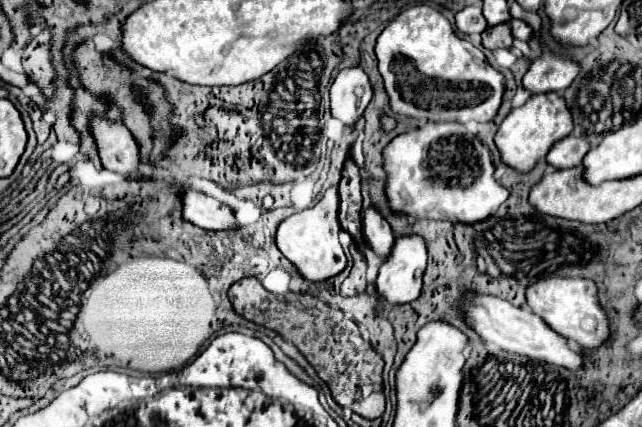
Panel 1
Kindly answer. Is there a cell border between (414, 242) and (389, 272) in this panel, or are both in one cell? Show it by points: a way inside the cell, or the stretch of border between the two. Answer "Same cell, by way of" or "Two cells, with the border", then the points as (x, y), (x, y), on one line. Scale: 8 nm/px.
Same cell, by way of (399, 257)

